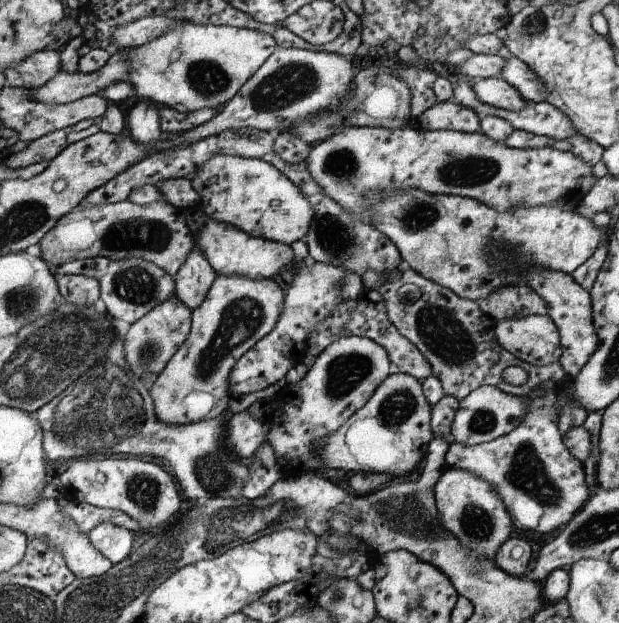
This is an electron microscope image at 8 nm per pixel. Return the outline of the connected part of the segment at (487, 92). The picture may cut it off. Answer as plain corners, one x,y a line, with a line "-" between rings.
498,77
479,80
474,84
475,92
481,102
493,107
519,112
527,106
527,102
521,98
519,92
509,82

